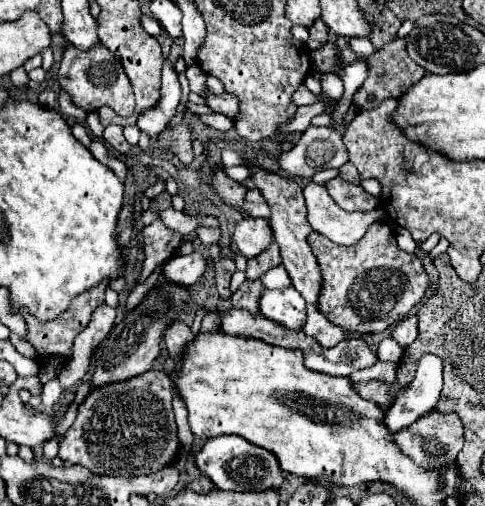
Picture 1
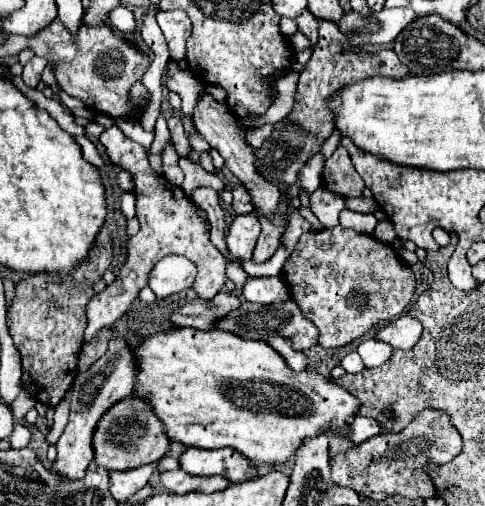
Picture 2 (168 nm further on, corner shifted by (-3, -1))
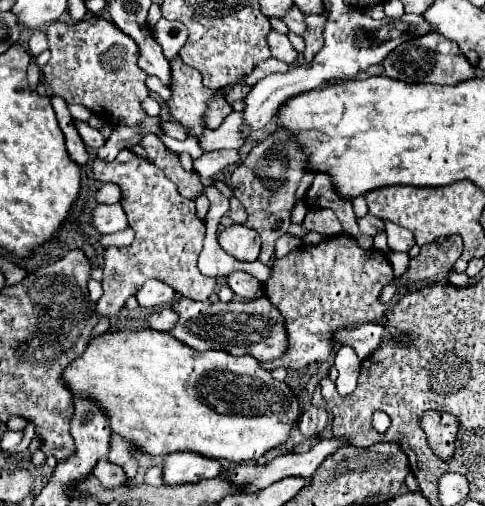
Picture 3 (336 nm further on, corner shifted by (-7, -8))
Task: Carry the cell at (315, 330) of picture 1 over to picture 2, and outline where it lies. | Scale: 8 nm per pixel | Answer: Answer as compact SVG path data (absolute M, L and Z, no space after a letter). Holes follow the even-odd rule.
M240 297L242 305L240 309L232 311L224 321L220 321L220 329L222 331L232 331L244 339L256 339L256 341L266 341L270 335L284 335L288 339L292 339L292 347L296 351L306 351L310 347L318 345L318 329L314 327L314 323L310 319L304 319L300 307L296 307L294 301L282 301L282 303L274 303L274 305L256 305L256 303L248 303L244 297Z

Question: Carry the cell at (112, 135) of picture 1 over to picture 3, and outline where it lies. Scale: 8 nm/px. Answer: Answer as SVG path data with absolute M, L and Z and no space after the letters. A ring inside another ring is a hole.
M126 148L120 150L114 162L94 160L92 174L98 182L120 186L120 204L126 212L128 226L136 232L130 246L106 248L102 262L104 294L96 304L96 312L112 320L118 318L118 312L120 308L124 308L126 298L134 296L136 290L150 278L162 280L184 298L206 302L216 288L216 278L202 276L196 266L206 228L204 222L196 218L194 202L180 196L174 182L170 182L158 166L148 162L146 158L132 154Z

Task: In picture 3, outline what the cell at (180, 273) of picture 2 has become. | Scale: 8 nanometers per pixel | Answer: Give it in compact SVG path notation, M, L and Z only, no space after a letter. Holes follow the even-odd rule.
M148 280L144 282L144 286L136 292L136 300L140 306L144 308L154 308L154 306L162 306L168 304L174 298L174 290L170 286L166 286L164 282L158 280Z

